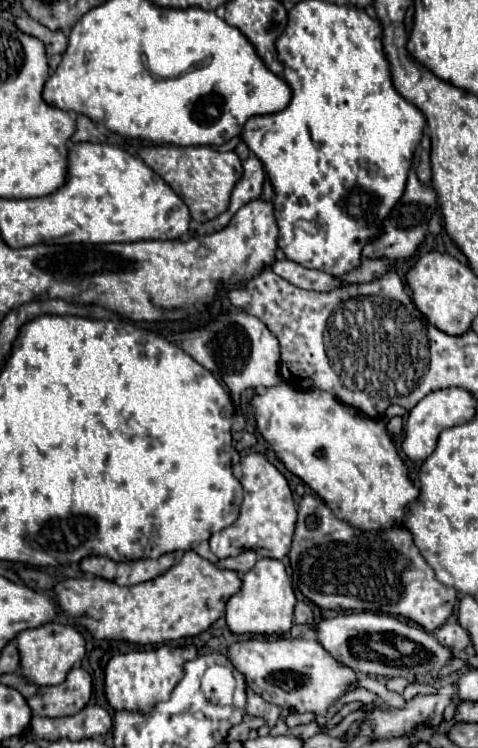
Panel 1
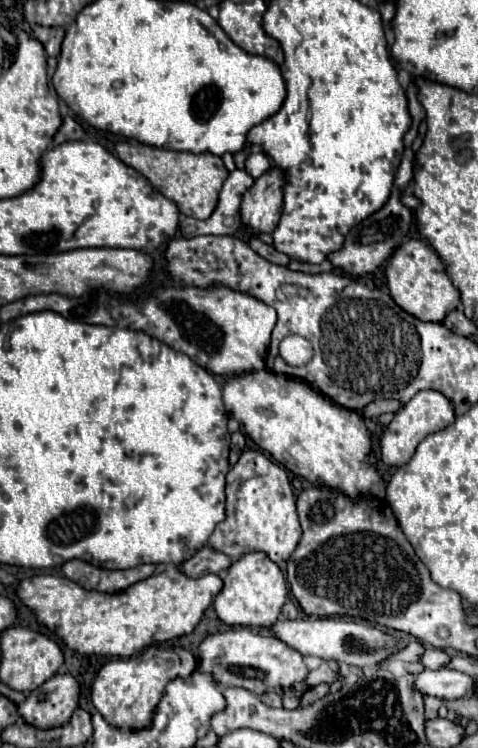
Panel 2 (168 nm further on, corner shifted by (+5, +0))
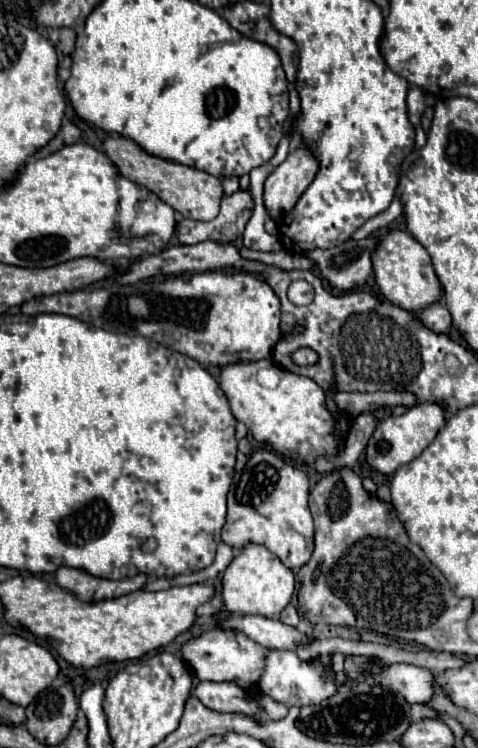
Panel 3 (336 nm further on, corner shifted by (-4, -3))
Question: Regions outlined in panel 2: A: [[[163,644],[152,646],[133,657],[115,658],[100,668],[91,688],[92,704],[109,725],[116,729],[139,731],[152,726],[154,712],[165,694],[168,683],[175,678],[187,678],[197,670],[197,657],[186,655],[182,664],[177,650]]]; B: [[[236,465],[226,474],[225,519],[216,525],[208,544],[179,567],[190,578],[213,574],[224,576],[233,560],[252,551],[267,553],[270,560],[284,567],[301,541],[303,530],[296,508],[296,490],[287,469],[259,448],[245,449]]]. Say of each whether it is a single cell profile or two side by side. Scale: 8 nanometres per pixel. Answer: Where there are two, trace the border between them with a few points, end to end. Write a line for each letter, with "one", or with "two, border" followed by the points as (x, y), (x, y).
A: one
B: two, border (207, 546), (216, 548), (233, 559)

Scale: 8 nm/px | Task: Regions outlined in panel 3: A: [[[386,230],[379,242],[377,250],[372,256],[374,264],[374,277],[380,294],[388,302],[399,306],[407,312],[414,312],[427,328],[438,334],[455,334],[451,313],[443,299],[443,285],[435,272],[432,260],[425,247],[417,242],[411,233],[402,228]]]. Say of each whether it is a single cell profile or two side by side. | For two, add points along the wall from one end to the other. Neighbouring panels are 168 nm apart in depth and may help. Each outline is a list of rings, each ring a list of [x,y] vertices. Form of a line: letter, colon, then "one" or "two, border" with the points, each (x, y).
A: two, border (442, 300), (435, 301), (415, 313)

